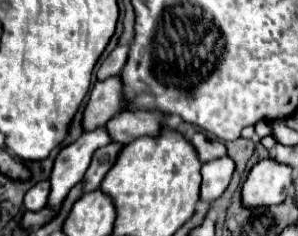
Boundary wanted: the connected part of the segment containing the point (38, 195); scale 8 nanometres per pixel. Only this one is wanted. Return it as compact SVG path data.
M38 181L34 187L28 189L28 193L24 197L24 207L28 211L40 211L48 201L48 193L50 193L50 183Z

